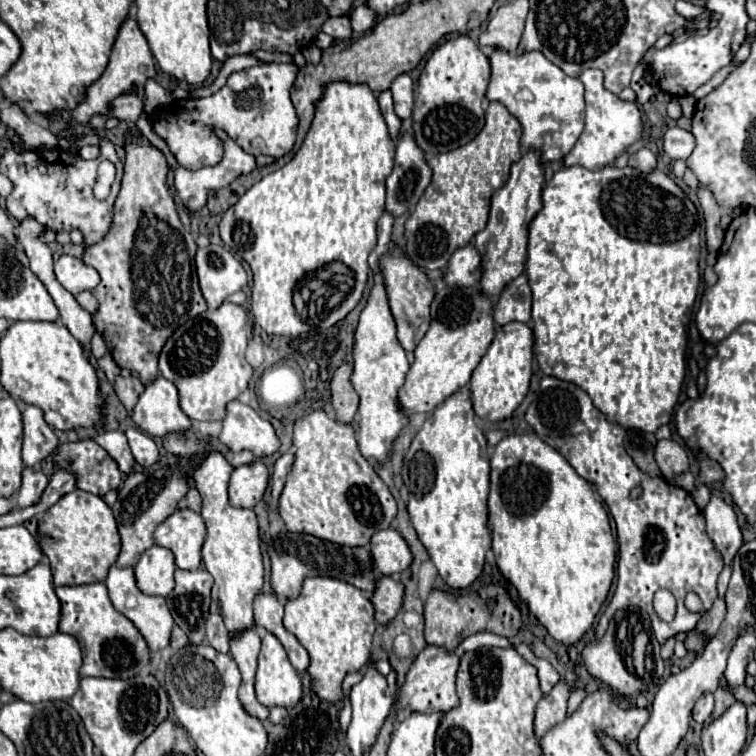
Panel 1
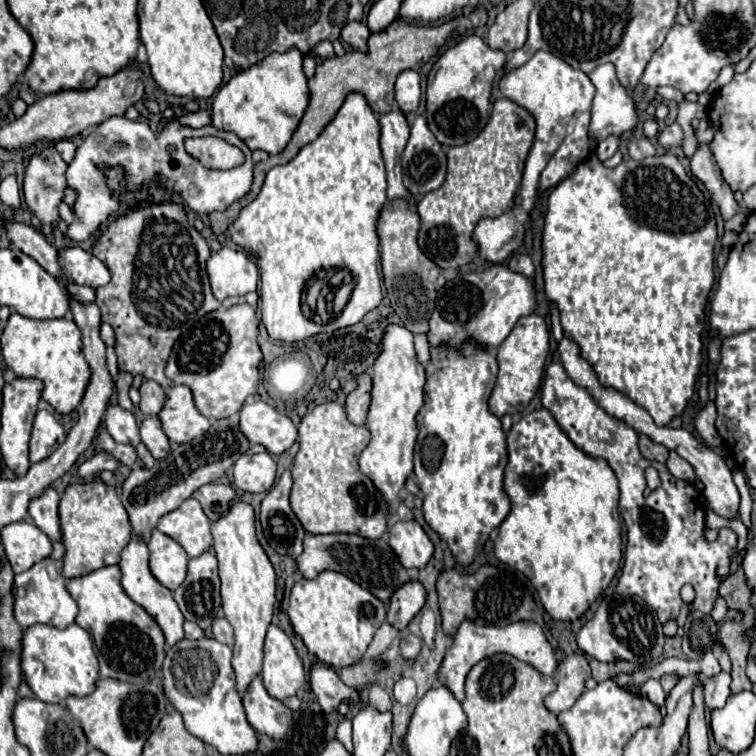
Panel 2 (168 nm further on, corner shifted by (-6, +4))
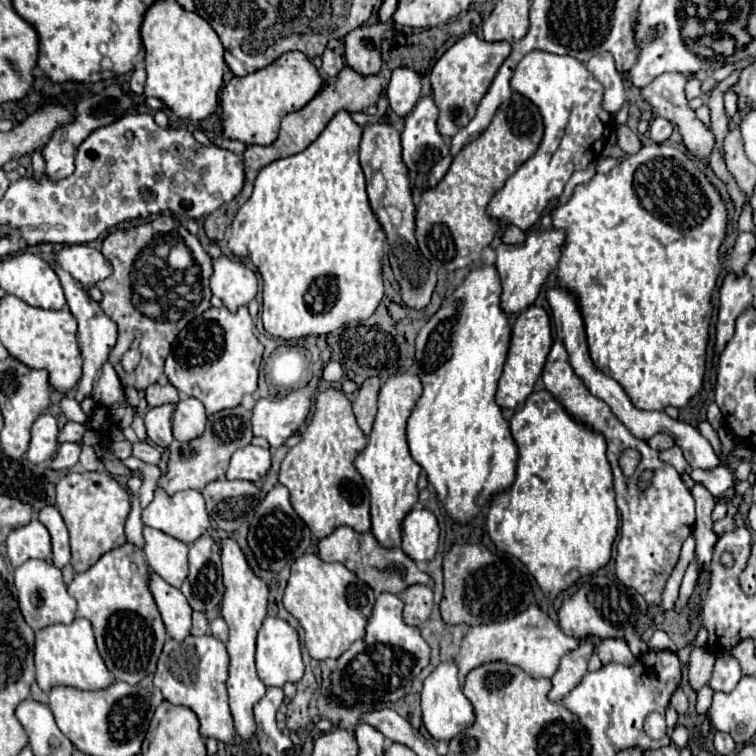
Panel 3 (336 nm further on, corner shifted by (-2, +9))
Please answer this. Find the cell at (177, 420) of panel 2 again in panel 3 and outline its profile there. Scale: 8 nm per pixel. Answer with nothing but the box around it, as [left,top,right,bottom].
[174,398,206,442]

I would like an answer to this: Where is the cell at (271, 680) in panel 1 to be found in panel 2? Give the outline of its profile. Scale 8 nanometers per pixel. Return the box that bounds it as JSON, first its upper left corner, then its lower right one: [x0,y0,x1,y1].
[262,625,306,701]

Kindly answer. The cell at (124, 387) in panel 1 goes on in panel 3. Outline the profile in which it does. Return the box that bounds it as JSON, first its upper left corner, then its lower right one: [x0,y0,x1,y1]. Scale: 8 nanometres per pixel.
[146,384,178,408]

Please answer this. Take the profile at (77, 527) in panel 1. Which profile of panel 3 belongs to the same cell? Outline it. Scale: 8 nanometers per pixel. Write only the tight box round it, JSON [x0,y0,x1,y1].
[56,472,130,572]

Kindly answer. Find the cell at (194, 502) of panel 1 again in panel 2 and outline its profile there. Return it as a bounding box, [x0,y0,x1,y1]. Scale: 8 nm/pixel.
[192,483,240,521]

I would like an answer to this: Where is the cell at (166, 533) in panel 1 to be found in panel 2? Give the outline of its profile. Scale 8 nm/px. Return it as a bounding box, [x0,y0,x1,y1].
[158,499,212,557]

